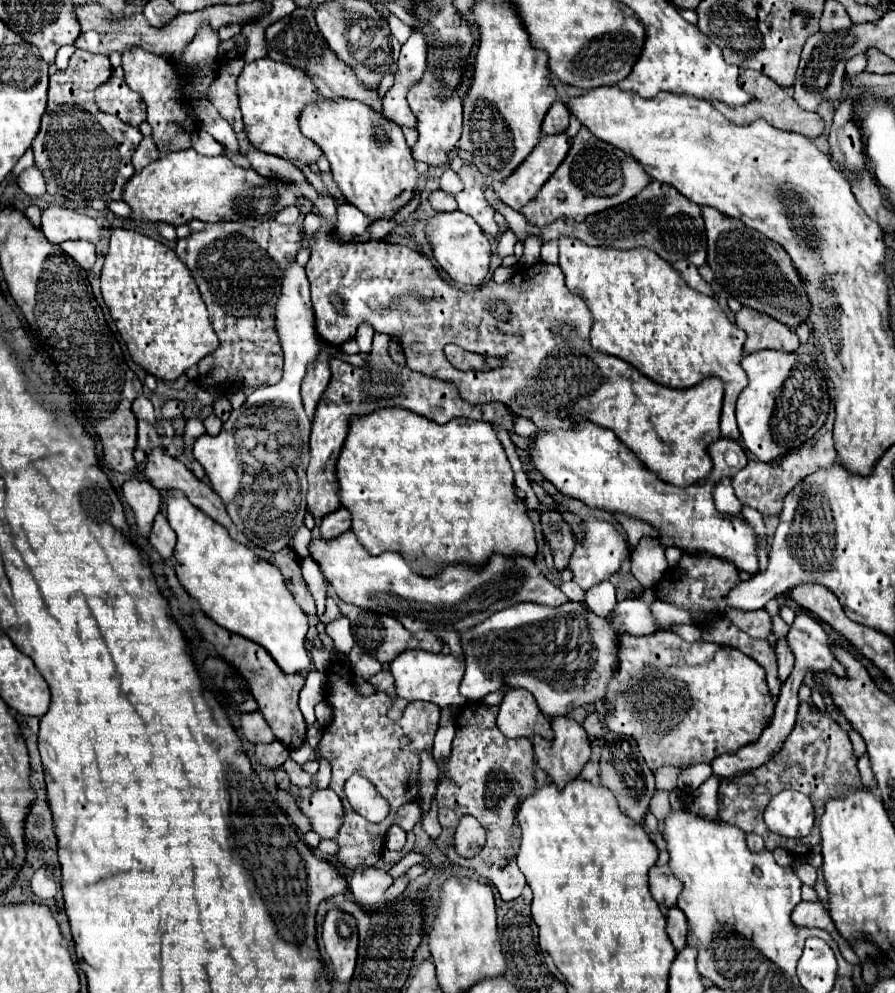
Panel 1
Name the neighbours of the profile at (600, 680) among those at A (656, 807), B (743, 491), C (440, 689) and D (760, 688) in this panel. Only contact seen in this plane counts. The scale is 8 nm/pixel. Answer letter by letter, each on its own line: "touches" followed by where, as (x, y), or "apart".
A: apart
B: apart
C: touches (460, 678)
D: touches (616, 669)

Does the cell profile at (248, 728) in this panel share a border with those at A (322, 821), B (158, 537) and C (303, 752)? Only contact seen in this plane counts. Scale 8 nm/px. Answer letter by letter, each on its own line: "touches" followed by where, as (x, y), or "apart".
A: apart
B: apart
C: apart

